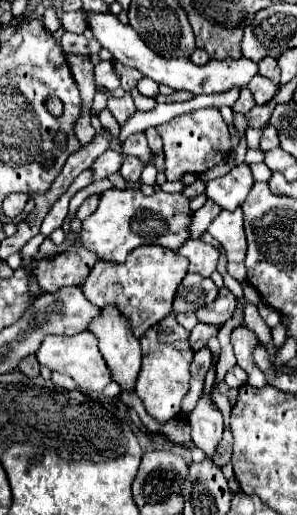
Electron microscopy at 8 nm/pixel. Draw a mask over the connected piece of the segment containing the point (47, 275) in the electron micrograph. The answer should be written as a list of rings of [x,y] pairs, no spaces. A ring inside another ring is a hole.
[[[73,245],[55,259],[41,259],[35,265],[35,279],[45,293],[63,287],[79,287],[85,283],[89,271],[97,263],[97,255],[83,245]]]

